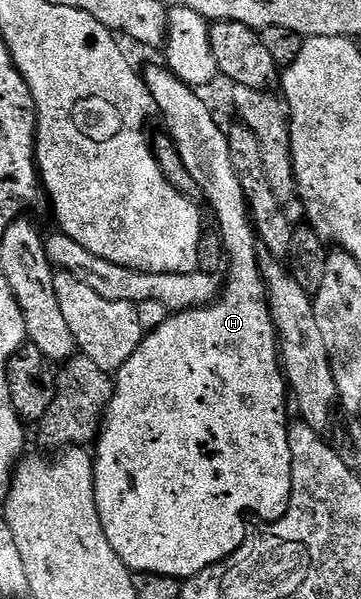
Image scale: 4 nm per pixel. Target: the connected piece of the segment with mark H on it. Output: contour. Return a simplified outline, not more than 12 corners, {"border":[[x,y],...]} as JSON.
{"border":[[142,71],[227,249],[93,446],[132,572],[194,578],[291,499],[289,387],[227,130]]}

